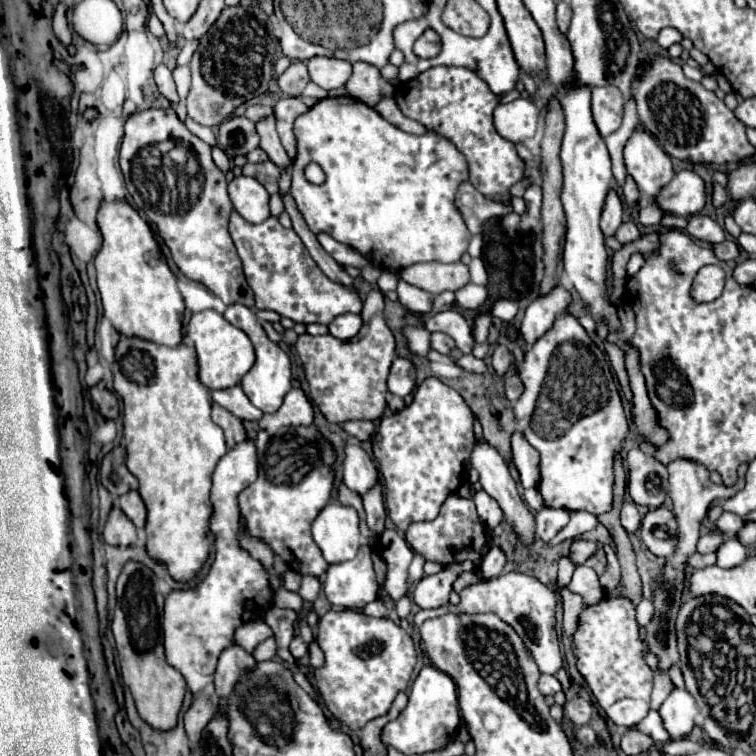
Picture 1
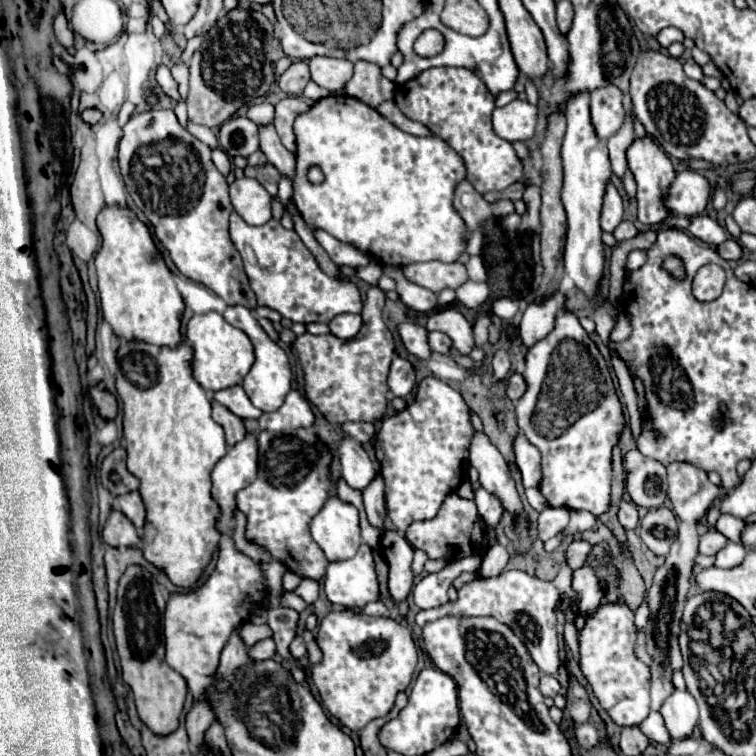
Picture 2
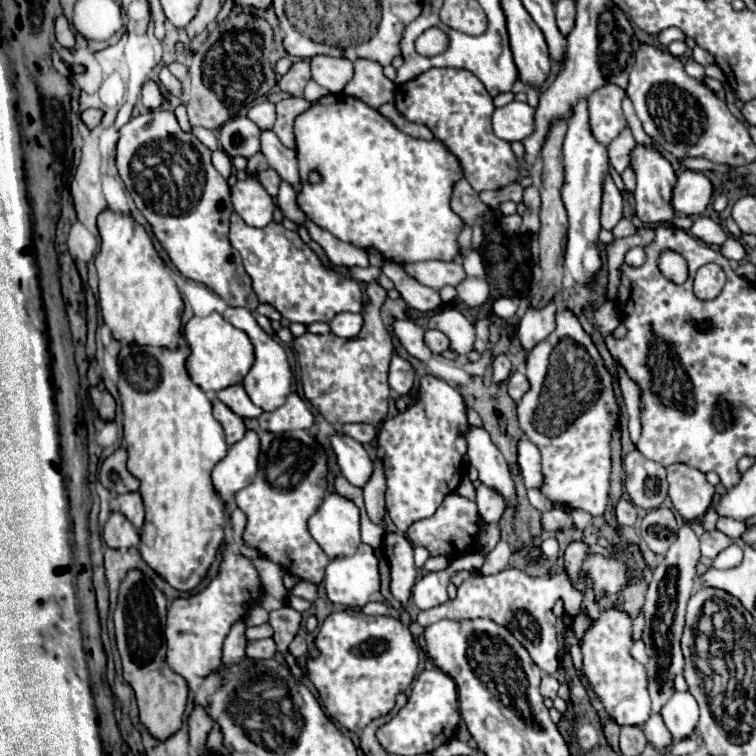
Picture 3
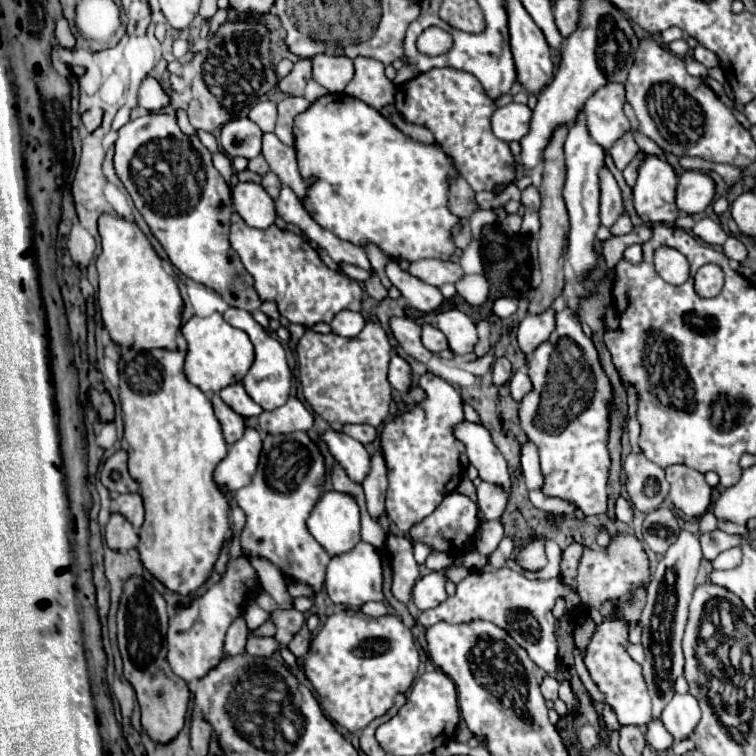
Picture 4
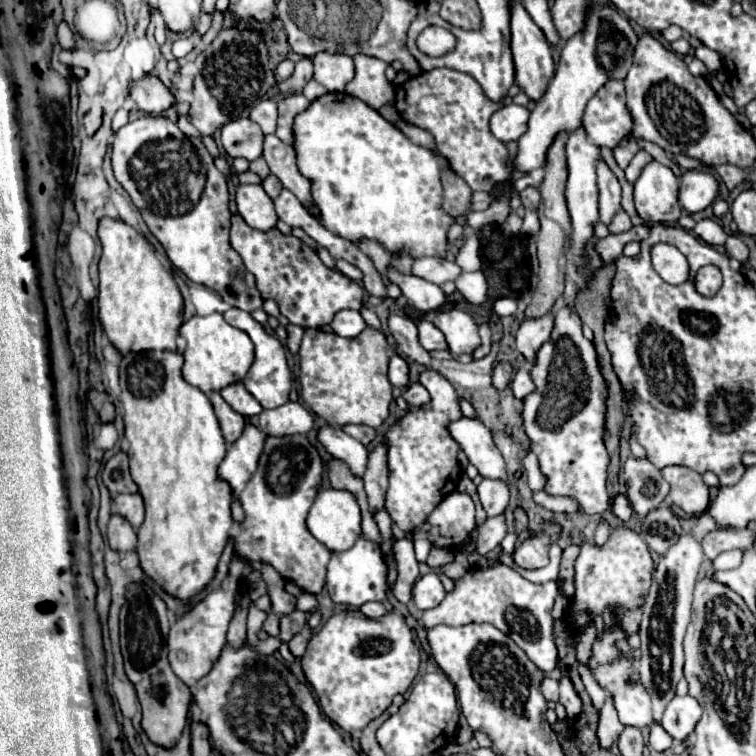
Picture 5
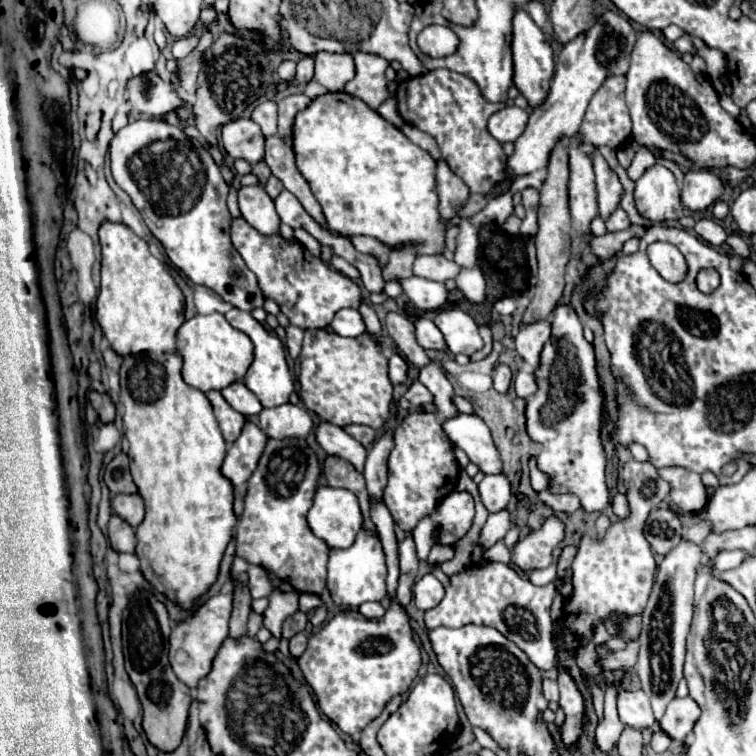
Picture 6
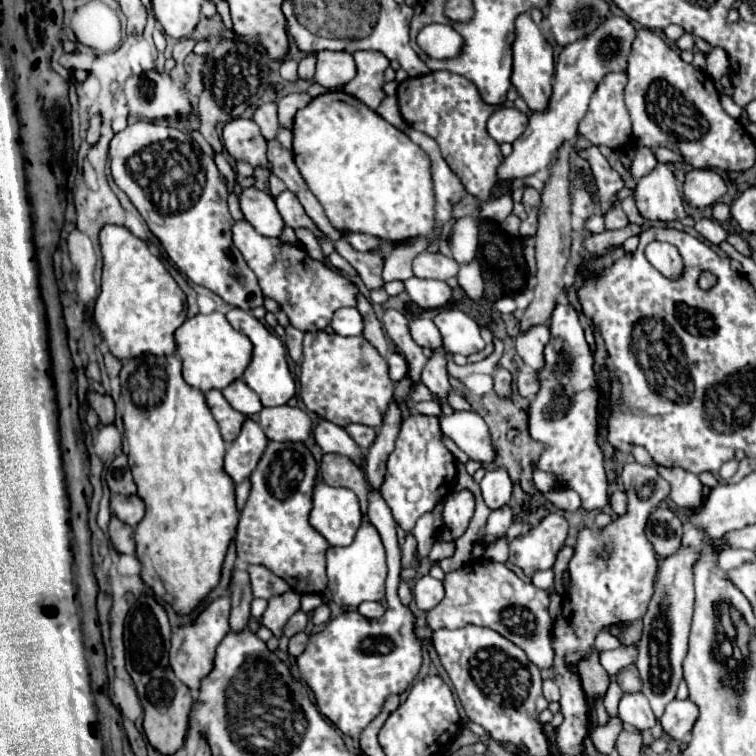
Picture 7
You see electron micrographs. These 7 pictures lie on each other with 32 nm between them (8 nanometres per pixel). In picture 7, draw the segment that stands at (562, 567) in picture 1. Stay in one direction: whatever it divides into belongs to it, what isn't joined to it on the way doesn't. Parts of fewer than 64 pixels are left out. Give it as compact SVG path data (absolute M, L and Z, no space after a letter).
M472 562L466 568L446 574L446 596L426 614L426 622L432 630L438 628L462 628L466 624L486 626L500 632L504 638L520 646L526 656L542 670L552 668L552 618L548 614L550 592L536 588L530 582L520 580L506 564L500 562Z

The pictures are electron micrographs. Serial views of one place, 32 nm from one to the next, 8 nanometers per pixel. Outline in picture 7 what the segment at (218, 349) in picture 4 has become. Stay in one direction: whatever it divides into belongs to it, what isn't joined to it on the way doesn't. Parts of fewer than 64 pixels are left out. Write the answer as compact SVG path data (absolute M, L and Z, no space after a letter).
M222 312L196 314L188 318L176 330L176 342L178 342L178 356L184 362L184 368L182 368L184 380L192 388L198 388L202 392L222 390L228 384L232 384L232 380L242 378L244 370L252 360L250 338L234 330Z

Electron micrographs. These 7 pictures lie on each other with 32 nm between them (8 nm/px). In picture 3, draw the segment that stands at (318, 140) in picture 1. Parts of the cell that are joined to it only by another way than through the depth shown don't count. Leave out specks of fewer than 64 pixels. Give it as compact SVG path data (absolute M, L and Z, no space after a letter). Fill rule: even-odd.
M328 94L314 102L296 118L294 134L300 172L296 202L316 226L332 232L342 242L350 242L362 250L376 250L386 262L396 264L422 260L452 262L460 254L458 236L464 222L448 208L448 196L452 196L452 184L464 178L464 170L460 168L460 160L456 160L440 140L412 138L400 132L378 110L348 94ZM312 170L322 174L320 184L306 182Z

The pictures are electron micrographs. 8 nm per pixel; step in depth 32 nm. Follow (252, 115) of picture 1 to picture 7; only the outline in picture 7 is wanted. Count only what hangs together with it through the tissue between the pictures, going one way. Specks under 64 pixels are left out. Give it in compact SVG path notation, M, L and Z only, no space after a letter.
M266 102L266 104L258 106L252 120L260 126L262 136L266 140L270 140L278 134L278 114L276 114L276 104L274 102Z

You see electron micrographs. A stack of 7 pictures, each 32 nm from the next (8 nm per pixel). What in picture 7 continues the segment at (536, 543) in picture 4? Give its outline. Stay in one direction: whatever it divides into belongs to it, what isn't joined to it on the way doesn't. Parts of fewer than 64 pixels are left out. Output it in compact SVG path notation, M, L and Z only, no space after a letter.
M552 512L526 536L520 536L508 544L508 560L522 568L526 576L532 576L536 570L546 570L554 564L556 552L562 548L566 534L568 522L558 512Z

